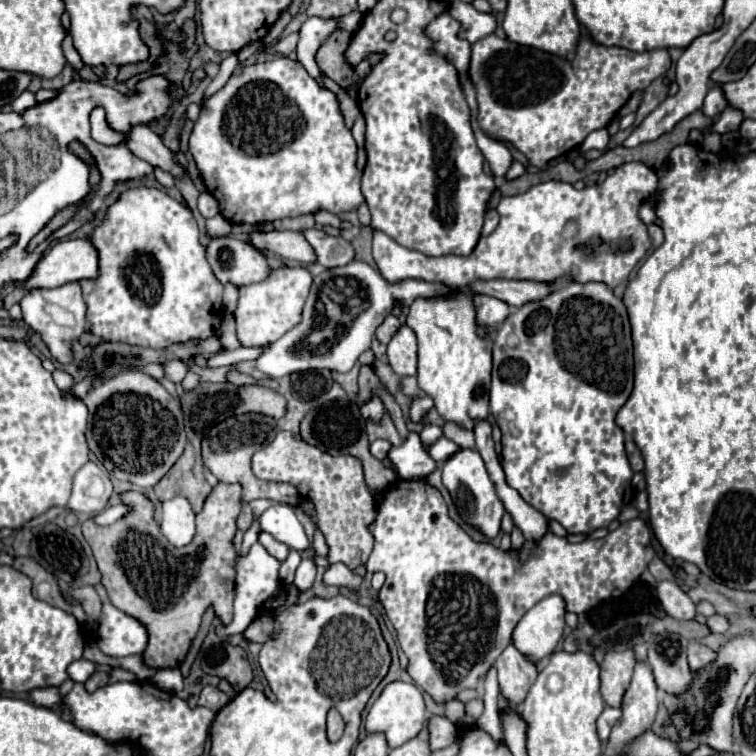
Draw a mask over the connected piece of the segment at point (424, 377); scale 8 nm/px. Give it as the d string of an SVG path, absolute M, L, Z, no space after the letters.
M456 291L448 299L416 299L406 325L418 339L418 387L434 399L444 421L472 431L476 421L488 417L492 339L476 335L476 311L470 295Z

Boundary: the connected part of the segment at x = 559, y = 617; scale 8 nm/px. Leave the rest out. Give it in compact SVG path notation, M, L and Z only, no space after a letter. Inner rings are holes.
M558 593L544 597L530 611L526 611L516 625L512 635L516 647L536 661L552 655L564 633L564 615L566 603Z

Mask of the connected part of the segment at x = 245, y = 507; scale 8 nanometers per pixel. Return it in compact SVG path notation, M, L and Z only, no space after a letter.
M242 503L242 513L240 513L240 517L238 517L238 527L240 527L240 531L242 531L242 533L250 529L252 519L254 519L254 515L252 515L250 505L248 505L248 503Z

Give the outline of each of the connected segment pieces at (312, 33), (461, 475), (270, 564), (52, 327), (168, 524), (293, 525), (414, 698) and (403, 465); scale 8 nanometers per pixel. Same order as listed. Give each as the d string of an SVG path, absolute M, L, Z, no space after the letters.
M308 17L306 23L300 29L300 41L298 41L298 61L302 63L302 67L318 81L320 79L320 69L314 61L314 55L320 47L320 43L324 43L328 39L328 35L336 29L338 19L322 19L322 17Z
M460 449L456 455L452 455L444 467L442 467L442 483L450 491L450 497L462 517L464 523L476 527L484 537L494 539L500 533L500 521L504 515L504 505L500 503L492 481L488 479L484 461L480 459L480 453L474 449Z
M258 541L252 545L250 553L246 557L238 557L236 559L236 597L234 597L234 619L230 625L216 629L216 633L220 637L224 635L234 635L234 633L244 633L244 629L254 621L254 617L258 615L262 603L270 597L276 597L282 589L280 585L280 561L274 559Z
M66 283L56 289L32 289L20 301L24 323L42 335L52 357L60 363L72 361L72 341L76 341L86 331L86 303L78 283Z
M170 499L162 503L160 531L174 547L186 547L194 539L194 511L186 499Z
M272 505L268 507L260 517L260 529L270 533L276 541L288 545L290 549L302 553L310 547L310 543L306 541L306 533L304 527L300 525L300 521L296 519L294 511L288 505Z
M394 681L390 685L386 685L386 689L382 691L382 695L374 701L368 717L366 717L366 731L368 733L382 733L388 741L388 747L400 747L402 743L410 741L412 737L416 737L420 733L420 729L426 723L426 707L424 707L424 699L422 693L412 685L412 683L404 683L404 681Z
M410 433L404 445L392 447L388 455L392 465L398 469L398 475L408 481L426 479L438 467L416 433Z

